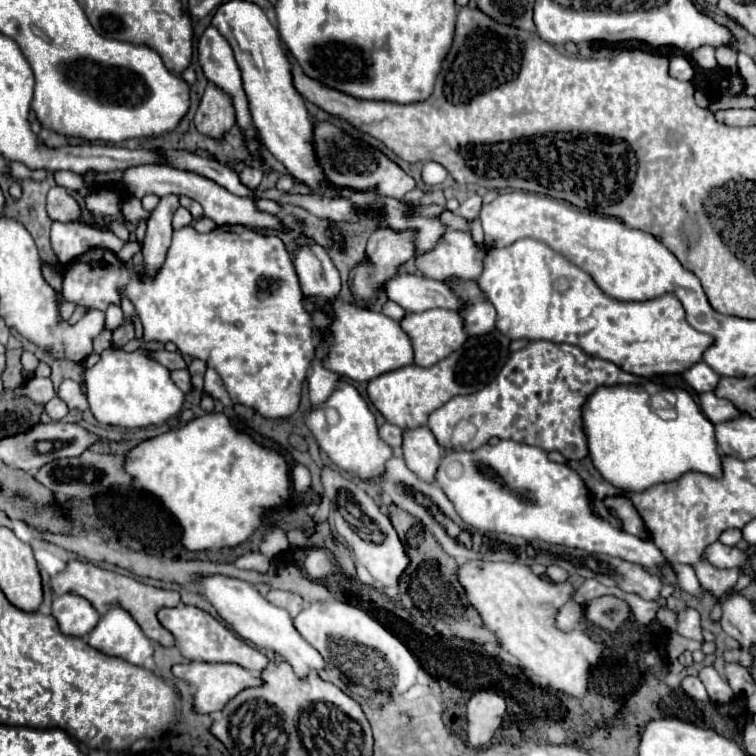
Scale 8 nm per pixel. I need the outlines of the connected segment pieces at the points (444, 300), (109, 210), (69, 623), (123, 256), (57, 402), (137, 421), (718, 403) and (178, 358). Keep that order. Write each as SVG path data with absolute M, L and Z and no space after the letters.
M399 274L383 282L383 294L397 302L405 312L423 312L431 308L459 308L459 300L439 280Z
M99 188L85 200L85 208L95 216L95 218L105 218L105 216L119 216L123 206L123 198L119 192L111 192L111 188Z
M63 594L53 600L53 616L59 624L59 630L67 636L83 638L99 622L95 608L75 594Z
M137 240L134 242L127 241L123 246L123 248L117 253L117 257L123 263L126 263L130 261L138 251L139 251L139 244Z
M55 396L53 400L47 402L47 414L49 414L51 420L61 420L61 418L67 416L67 412L69 412L69 408L67 408L67 404L61 398Z
M107 348L95 366L85 370L87 400L95 420L103 426L145 428L161 424L181 410L185 394L171 380L171 372L151 358L151 350L137 348L133 352Z
M713 392L699 394L699 408L701 408L701 412L703 412L713 424L731 420L733 416L739 414L739 412L735 410L735 406L733 406L729 400L717 398Z
M161 350L161 352L153 352L153 358L157 358L169 370L183 370L183 368L187 368L187 362L183 360L183 356L179 352Z

